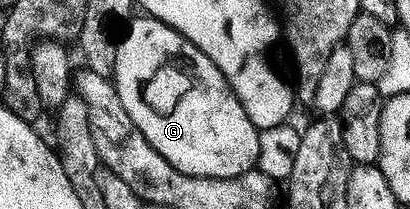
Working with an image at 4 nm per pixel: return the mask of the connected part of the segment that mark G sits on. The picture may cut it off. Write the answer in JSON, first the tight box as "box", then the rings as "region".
{"box":[113,19,260,180],"region":[[[136,19],[127,28],[113,75],[114,86],[137,130],[145,134],[149,146],[153,146],[153,150],[157,150],[165,162],[186,176],[232,180],[256,171],[260,131],[253,126],[253,122],[249,122],[249,114],[245,114],[245,106],[232,90],[225,74],[221,74],[214,62],[177,30],[159,20],[142,19]]]}

